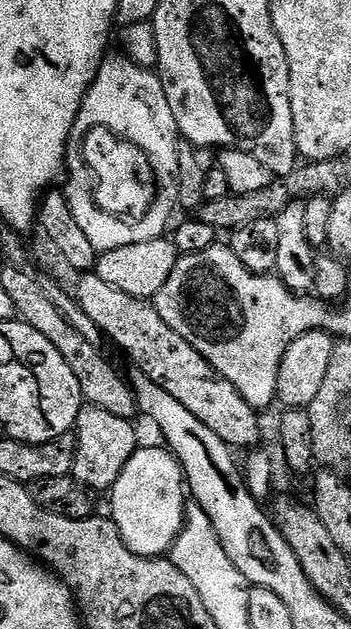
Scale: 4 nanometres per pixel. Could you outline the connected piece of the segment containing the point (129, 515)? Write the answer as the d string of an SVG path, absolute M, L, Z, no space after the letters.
M164 446L157 448L138 448L136 453L127 461L123 473L119 473L119 481L111 488L113 495L113 512L111 518L113 524L119 529L127 549L131 553L142 555L148 559L155 559L172 552L173 543L177 539L177 534L185 526L187 518L187 484L185 476L173 452Z

